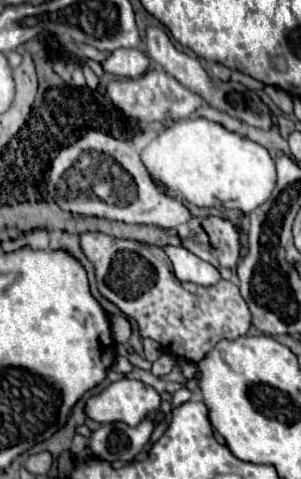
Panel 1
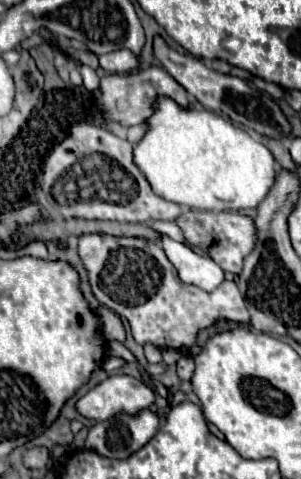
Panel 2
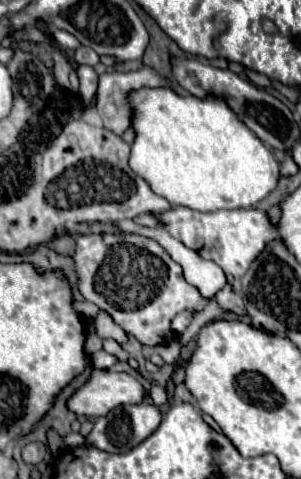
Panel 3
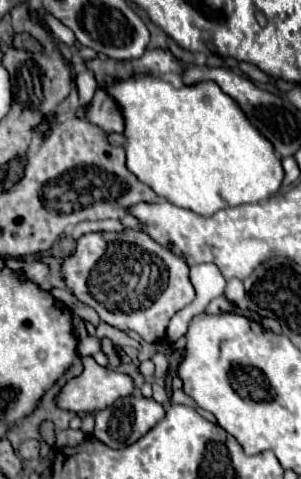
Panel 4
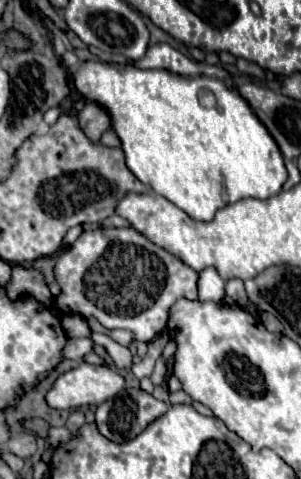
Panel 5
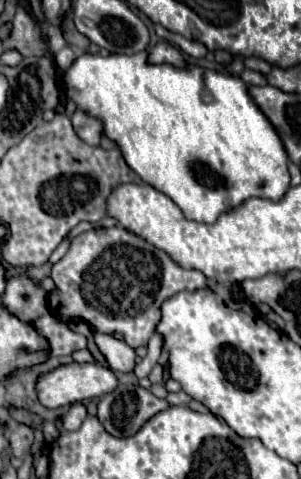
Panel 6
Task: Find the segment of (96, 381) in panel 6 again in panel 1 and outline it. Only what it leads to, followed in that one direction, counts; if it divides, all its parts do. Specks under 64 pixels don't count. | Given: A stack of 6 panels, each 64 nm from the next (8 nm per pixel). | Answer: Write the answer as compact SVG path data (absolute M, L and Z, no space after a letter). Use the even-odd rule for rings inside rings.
M122 378L106 386L102 392L86 400L84 412L88 418L104 424L122 420L136 426L144 416L158 410L160 394L140 380Z

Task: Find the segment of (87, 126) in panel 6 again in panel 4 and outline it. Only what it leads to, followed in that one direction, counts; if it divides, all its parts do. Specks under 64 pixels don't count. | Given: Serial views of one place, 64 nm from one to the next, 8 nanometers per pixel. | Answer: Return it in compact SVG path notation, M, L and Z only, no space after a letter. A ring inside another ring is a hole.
M96 90L92 102L86 110L86 118L88 118L88 122L96 124L104 132L122 132L124 130L124 120L122 120L120 108L102 90Z

